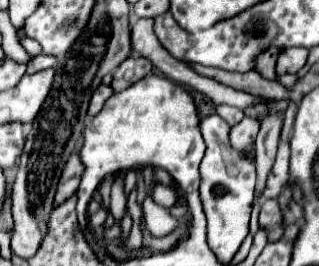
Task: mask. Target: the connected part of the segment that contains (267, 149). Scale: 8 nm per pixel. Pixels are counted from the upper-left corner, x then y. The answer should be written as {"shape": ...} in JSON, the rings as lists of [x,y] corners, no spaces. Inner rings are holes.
{"shape":[[[270,114],[264,118],[262,128],[258,132],[258,138],[254,142],[254,146],[256,146],[256,174],[258,174],[256,192],[254,192],[256,198],[262,198],[262,194],[264,194],[266,180],[268,180],[268,174],[270,174],[274,158],[276,158],[280,130],[282,130],[282,116]]]}

